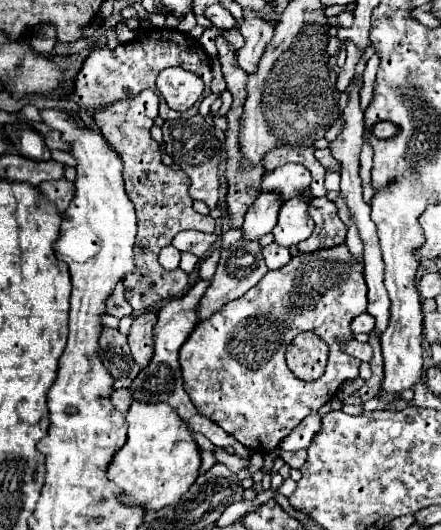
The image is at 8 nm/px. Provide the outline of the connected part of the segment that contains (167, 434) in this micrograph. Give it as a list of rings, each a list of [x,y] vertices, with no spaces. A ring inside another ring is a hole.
[[[132,402],[126,412],[126,422],[130,424],[128,440],[114,454],[108,468],[108,478],[120,482],[120,502],[144,510],[158,510],[178,502],[194,484],[200,468],[200,452],[190,430],[168,404]]]

